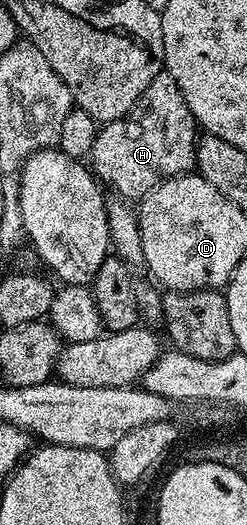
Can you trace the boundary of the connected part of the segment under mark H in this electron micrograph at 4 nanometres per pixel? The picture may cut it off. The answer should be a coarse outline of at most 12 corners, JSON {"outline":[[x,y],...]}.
{"outline":[[162,70],[100,125],[98,181],[137,202],[196,169],[199,125]]}

